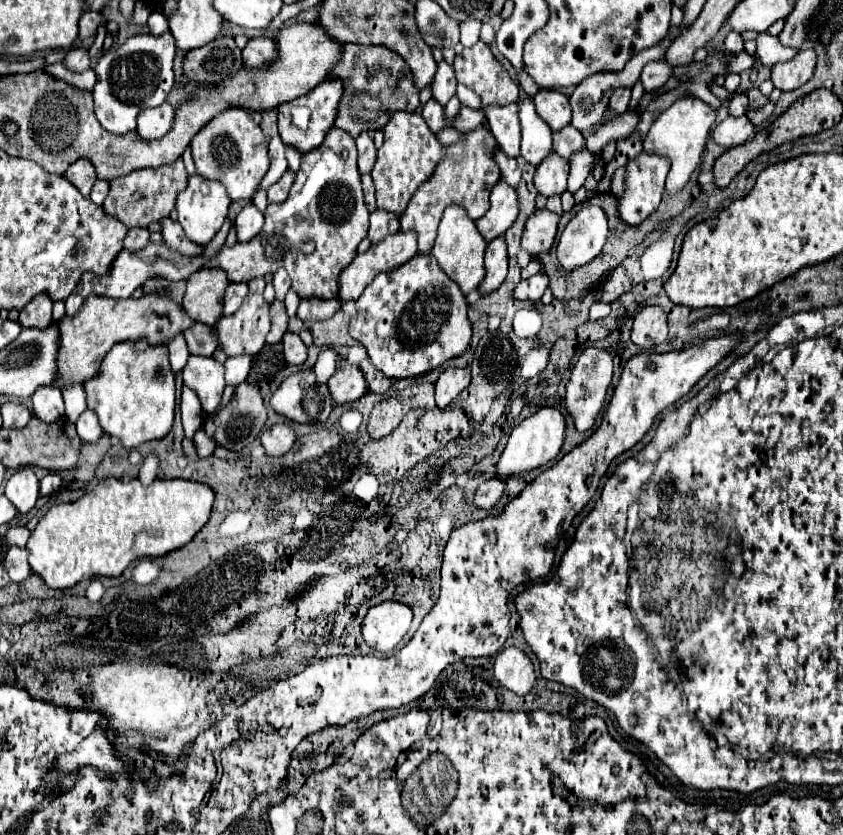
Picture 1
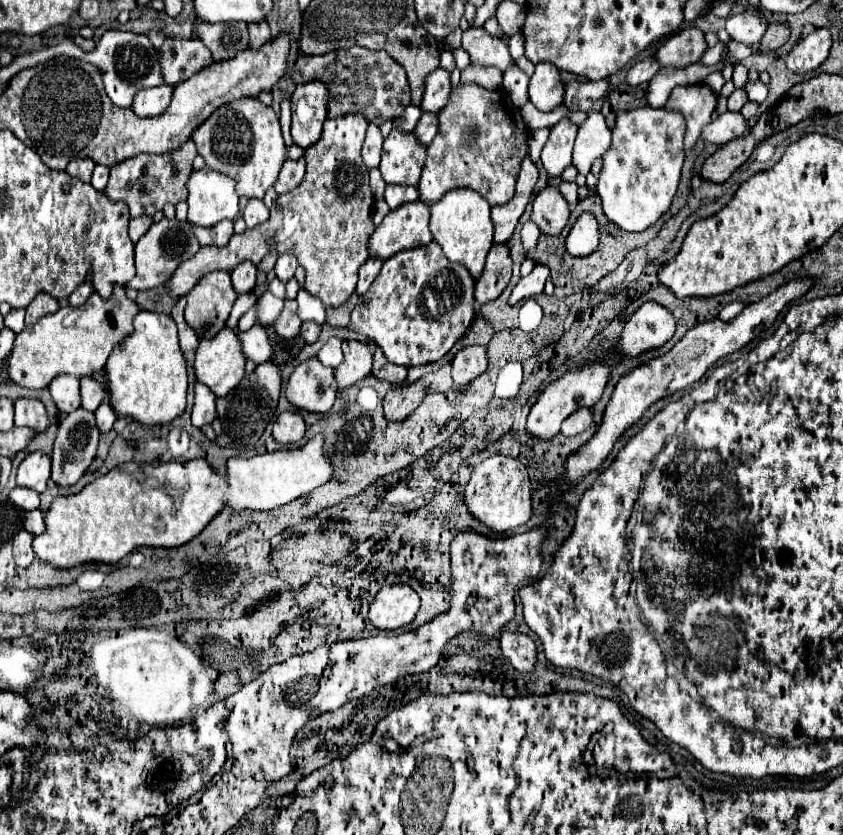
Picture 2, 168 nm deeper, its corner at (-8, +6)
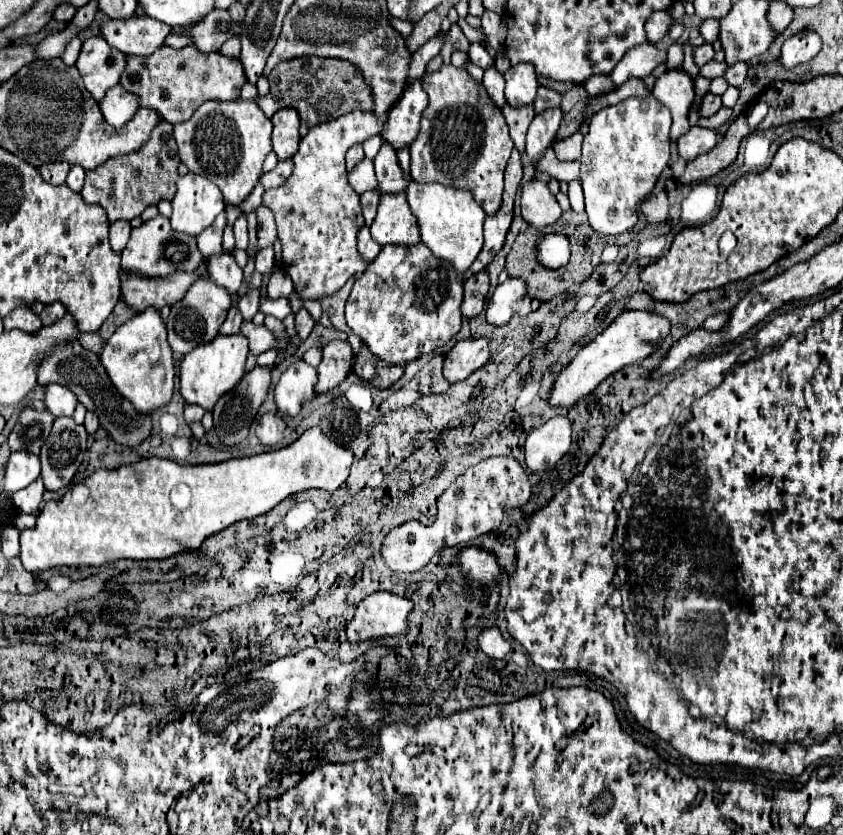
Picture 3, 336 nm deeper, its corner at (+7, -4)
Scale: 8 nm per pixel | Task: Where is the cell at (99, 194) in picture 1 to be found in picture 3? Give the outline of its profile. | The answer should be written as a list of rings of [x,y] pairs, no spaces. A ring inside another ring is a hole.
[[[72,164],[72,166],[70,166],[70,172],[68,172],[68,178],[66,178],[66,184],[68,184],[72,190],[80,192],[80,190],[82,190],[82,184],[84,184],[84,168]]]

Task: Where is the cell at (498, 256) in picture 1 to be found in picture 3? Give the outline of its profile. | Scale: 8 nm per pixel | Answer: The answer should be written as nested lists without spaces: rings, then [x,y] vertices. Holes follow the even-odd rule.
[[[484,270],[470,276],[464,282],[464,302],[462,302],[464,318],[474,318],[476,314],[480,314],[484,310],[488,288],[490,288],[490,282],[488,282],[488,274]]]

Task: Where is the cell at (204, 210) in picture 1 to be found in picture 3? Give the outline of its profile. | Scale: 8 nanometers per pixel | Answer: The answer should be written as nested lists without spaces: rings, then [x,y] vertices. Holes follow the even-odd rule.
[[[188,172],[178,178],[178,190],[172,200],[172,230],[198,236],[224,210],[224,196],[218,186],[204,176]]]

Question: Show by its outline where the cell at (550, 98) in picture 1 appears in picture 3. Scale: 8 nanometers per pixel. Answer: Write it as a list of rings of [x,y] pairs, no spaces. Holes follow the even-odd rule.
[[[514,64],[504,72],[506,80],[506,90],[504,96],[510,106],[522,106],[522,104],[532,104],[536,98],[538,90],[538,80],[532,64]]]

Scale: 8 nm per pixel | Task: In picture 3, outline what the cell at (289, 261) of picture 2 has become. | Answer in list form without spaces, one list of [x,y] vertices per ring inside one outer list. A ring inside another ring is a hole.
[[[272,246],[258,250],[258,254],[256,254],[256,270],[260,274],[270,274],[274,270],[274,250],[272,250]]]

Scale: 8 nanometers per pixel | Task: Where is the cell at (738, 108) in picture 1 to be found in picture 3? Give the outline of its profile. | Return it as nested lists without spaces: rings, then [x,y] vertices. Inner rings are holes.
[[[706,94],[704,98],[702,98],[702,104],[700,104],[700,116],[712,116],[714,112],[718,112],[720,110],[720,106],[722,106],[722,102],[720,102],[720,96],[716,96],[716,94]]]

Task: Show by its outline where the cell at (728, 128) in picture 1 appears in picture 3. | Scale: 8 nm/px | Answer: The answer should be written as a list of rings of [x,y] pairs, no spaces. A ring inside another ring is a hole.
[[[694,126],[688,130],[688,134],[682,134],[678,138],[678,154],[684,160],[694,160],[696,156],[710,152],[716,146],[716,142],[718,142],[718,136],[714,130]]]

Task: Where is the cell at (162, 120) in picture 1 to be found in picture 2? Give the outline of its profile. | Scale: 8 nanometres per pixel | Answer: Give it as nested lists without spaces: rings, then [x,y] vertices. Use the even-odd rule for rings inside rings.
[[[157,86],[157,88],[145,88],[141,90],[135,100],[133,100],[133,106],[131,110],[141,116],[141,118],[155,118],[155,116],[161,116],[169,102],[171,102],[171,92],[173,92],[175,86]]]

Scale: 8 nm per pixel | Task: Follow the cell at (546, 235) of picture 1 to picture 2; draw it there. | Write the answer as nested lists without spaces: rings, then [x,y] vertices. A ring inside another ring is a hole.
[[[547,186],[537,194],[531,220],[539,226],[541,232],[547,232],[549,236],[561,234],[569,220],[569,206],[557,188]]]

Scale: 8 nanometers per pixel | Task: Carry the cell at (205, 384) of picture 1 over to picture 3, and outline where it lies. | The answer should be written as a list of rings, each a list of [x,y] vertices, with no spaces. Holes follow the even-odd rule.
[[[220,334],[212,342],[198,346],[188,352],[180,366],[180,390],[188,404],[198,404],[204,410],[212,410],[222,394],[238,386],[246,374],[246,356],[248,356],[248,340],[238,334]]]

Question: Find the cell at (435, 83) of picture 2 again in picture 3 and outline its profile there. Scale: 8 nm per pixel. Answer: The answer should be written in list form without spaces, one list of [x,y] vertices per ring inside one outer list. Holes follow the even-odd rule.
[[[412,82],[402,98],[396,102],[396,106],[392,106],[392,110],[388,112],[388,120],[386,120],[386,128],[382,130],[382,140],[388,142],[392,148],[400,150],[412,144],[412,140],[418,134],[418,124],[420,124],[420,116],[422,110],[426,108],[428,98],[420,86],[420,82]]]

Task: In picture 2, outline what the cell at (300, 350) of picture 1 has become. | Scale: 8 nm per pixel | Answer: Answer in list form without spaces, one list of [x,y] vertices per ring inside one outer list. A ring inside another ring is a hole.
[[[303,322],[301,330],[299,330],[299,336],[305,340],[305,344],[315,344],[317,338],[319,338],[319,332],[321,332],[321,328],[317,324]]]

